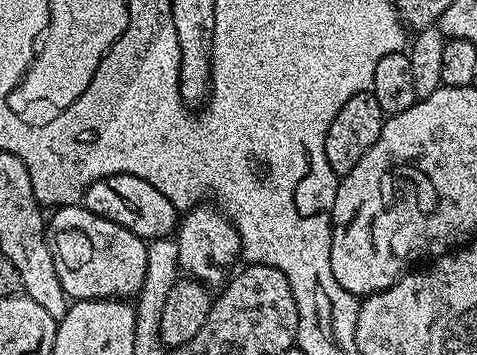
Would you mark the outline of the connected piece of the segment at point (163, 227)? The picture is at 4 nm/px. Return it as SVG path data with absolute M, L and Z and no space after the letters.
M111 174L107 178L99 178L91 186L87 186L83 197L83 205L97 215L126 227L131 233L140 236L146 242L172 237L179 227L179 210L167 198L167 194L159 194L151 182L143 178L135 178L135 174Z

